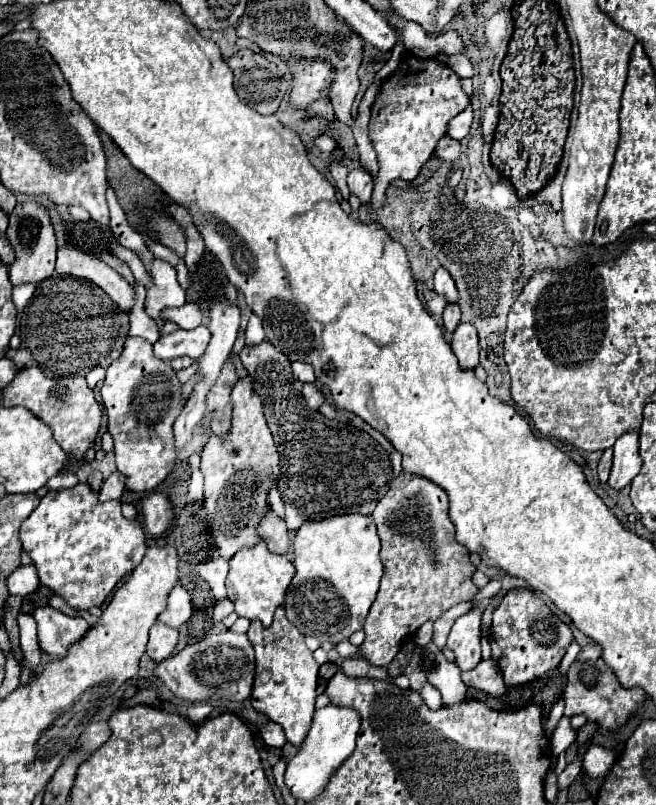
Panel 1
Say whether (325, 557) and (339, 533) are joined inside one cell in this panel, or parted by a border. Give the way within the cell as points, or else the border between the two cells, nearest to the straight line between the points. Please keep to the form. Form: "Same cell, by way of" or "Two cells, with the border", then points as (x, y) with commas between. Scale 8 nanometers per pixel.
Same cell, by way of (333, 545)

